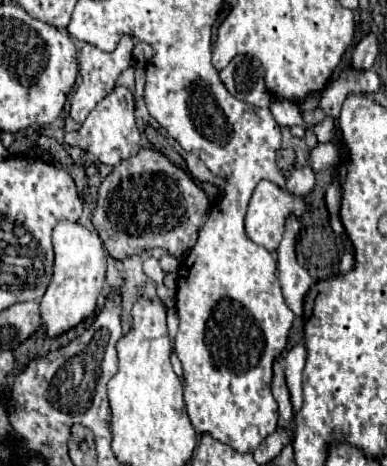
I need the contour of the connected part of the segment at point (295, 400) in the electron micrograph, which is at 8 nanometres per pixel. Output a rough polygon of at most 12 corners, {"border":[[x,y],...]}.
{"border":[[304,345],[286,355],[284,371],[294,411],[302,405]]}

